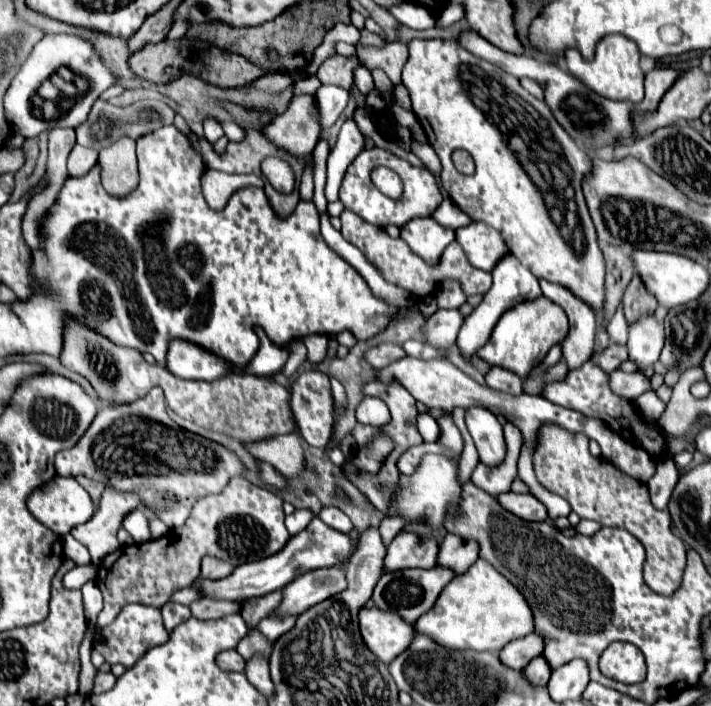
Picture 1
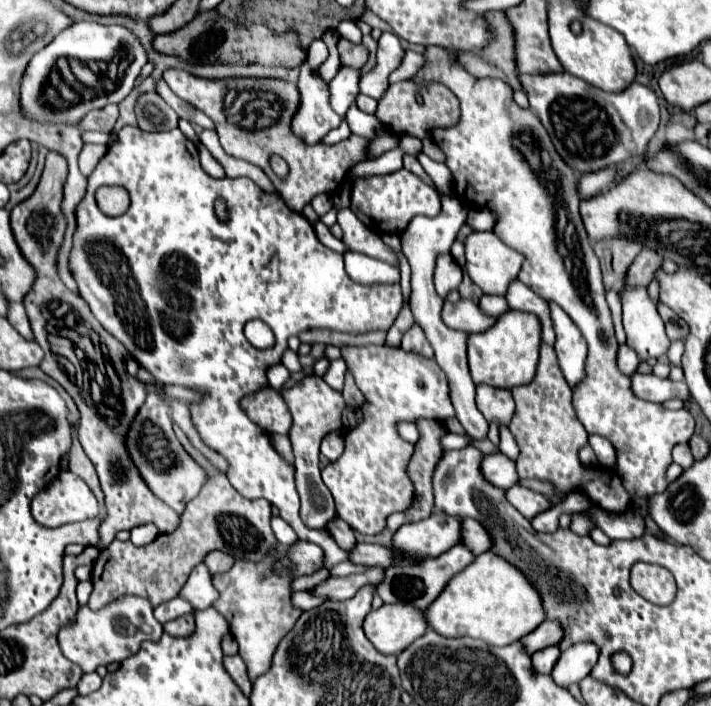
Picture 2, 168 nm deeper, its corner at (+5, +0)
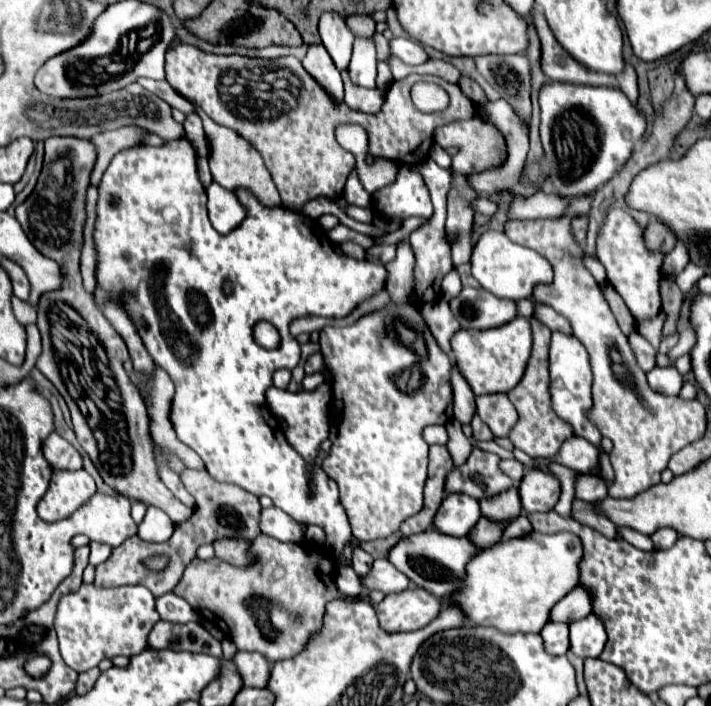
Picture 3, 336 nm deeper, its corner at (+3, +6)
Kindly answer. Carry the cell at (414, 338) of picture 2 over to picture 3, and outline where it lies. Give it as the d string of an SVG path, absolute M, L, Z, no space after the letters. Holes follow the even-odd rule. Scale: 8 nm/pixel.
M439 299L435 303L427 303L425 307L421 307L421 315L425 319L425 323L429 323L429 329L433 331L433 337L437 339L439 347L449 353L451 347L451 337L455 331L459 331L459 323L453 317L451 309L449 309L449 301Z

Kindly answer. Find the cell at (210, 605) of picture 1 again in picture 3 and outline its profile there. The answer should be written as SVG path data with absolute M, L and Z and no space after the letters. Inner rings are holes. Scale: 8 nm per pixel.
M159 621L147 637L147 647L207 653L207 655L213 655L219 659L223 657L221 655L221 643L217 639L213 639L199 623L173 625L173 623Z

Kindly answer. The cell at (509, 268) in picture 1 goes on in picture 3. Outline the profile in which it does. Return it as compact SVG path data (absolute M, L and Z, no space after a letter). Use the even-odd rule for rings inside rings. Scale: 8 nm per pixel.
M537 303L535 305L535 315L541 319L541 323L545 323L551 331L559 331L559 333L565 333L565 335L571 335L571 323L559 315L557 311L553 311L549 305L543 305L543 303Z

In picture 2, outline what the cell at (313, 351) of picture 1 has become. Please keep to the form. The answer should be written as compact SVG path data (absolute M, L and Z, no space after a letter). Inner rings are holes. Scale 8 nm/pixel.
M313 373L305 375L303 381L299 381L295 387L283 389L283 397L293 415L293 427L289 431L289 439L293 443L293 453L295 453L295 483L301 497L301 519L307 527L311 525L325 527L325 523L331 517L335 517L337 511L335 511L335 501L331 497L331 491L327 489L327 485L321 478L319 445L327 433L341 429L341 413L345 409L345 401L339 391L331 389L321 377Z

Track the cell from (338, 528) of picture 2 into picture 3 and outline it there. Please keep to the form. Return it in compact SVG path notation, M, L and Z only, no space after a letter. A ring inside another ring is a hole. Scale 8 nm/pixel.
M355 547L353 551L353 569L359 577L365 577L371 571L373 565L373 557L369 553L365 553L361 547Z

